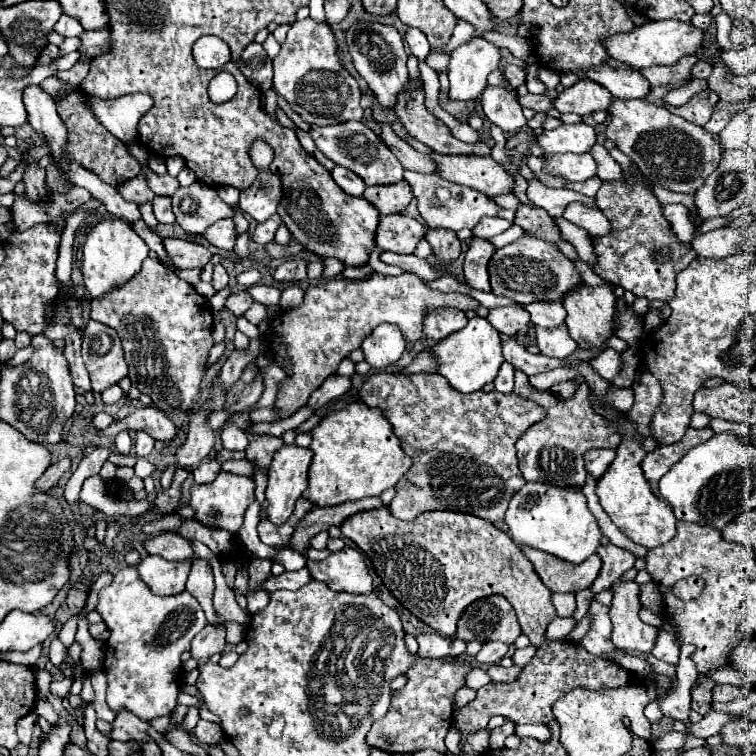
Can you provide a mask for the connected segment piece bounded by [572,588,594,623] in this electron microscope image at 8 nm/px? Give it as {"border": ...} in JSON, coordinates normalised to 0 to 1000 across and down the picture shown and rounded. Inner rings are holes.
{"border":[[[779,779],[769,780],[762,784],[762,807],[758,811],[761,824],[765,824],[776,812],[776,806],[782,798],[782,792],[786,791],[783,782]]]}

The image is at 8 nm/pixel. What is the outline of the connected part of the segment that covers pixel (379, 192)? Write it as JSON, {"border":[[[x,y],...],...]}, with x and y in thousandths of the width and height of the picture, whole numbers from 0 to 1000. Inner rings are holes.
{"border":[[[528,239],[522,245],[485,247],[480,261],[491,271],[496,271],[504,284],[512,284],[512,282],[533,282],[533,276],[538,276],[538,271],[544,269],[546,255],[538,239]]]}

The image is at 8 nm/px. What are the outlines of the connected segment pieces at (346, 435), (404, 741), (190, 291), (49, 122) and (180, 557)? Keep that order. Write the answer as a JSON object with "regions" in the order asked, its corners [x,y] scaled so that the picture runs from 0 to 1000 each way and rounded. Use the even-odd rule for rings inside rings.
{"regions":[[[[467,530],[430,549],[411,567],[411,578],[409,594],[414,597],[414,610],[409,615],[409,647],[401,657],[419,671],[440,671],[456,663],[504,655],[509,647],[522,644],[544,618],[544,607],[533,599],[515,557],[499,538],[491,541],[480,530]]],[[[552,872],[538,888],[538,903],[520,917],[515,943],[493,956],[485,970],[491,988],[512,996],[546,996],[554,991],[575,991],[589,996],[589,972],[599,951],[599,919],[615,906],[615,896],[626,880],[615,872],[586,874],[586,872]]],[[[194,340],[184,364],[171,369],[160,382],[152,382],[128,398],[120,398],[118,417],[120,422],[139,427],[157,440],[165,464],[165,478],[171,483],[168,499],[173,501],[173,509],[179,515],[194,520],[202,528],[202,536],[216,546],[247,546],[253,541],[255,528],[263,520],[266,501],[274,491],[276,462],[282,459],[282,414],[276,398],[269,390],[263,390],[247,372],[237,369],[231,361],[213,356],[213,348],[208,343]]],[[[36,112],[30,123],[33,147],[38,149],[41,168],[65,189],[73,216],[81,208],[81,200],[89,187],[89,171],[73,144],[73,134],[52,112]]],[[[234,705],[202,708],[192,716],[192,724],[197,731],[213,734],[213,737],[229,739],[229,742],[255,742],[258,739],[253,718]]]]}

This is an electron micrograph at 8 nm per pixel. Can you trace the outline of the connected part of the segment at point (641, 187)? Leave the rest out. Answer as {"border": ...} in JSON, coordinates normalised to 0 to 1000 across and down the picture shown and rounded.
{"border":[[[816,194],[806,201],[823,222],[824,239],[795,239],[795,247],[787,258],[787,269],[806,290],[808,306],[798,313],[784,313],[784,329],[790,335],[784,358],[795,369],[835,385],[840,393],[853,393],[858,398],[885,398],[893,390],[896,361],[901,361],[922,340],[922,335],[911,321],[896,316],[885,292],[877,287],[877,271],[869,266],[858,245],[835,231],[836,213],[832,208]]]}

